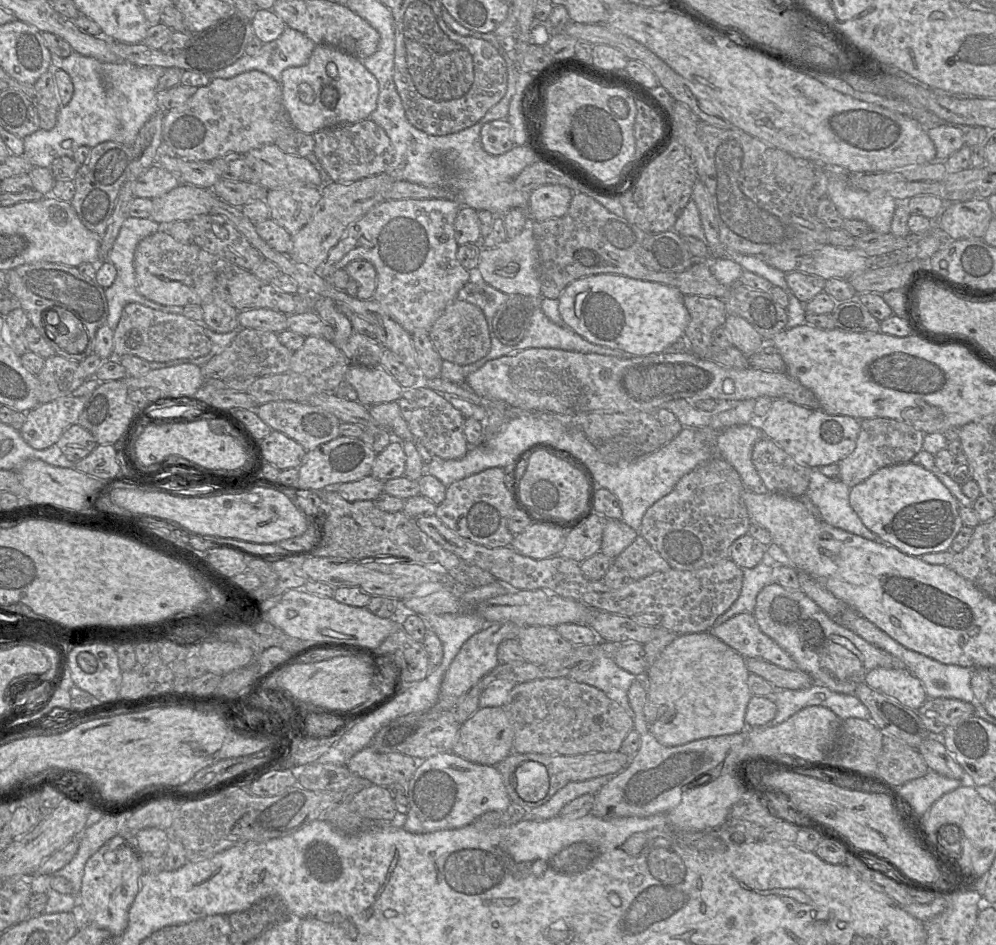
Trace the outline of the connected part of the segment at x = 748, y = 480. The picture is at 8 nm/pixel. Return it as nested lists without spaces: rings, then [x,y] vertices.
[[[750,424],[728,427],[716,437],[716,455],[733,466],[746,489],[756,493],[766,490],[752,463],[751,453],[755,442],[763,437],[761,428]]]

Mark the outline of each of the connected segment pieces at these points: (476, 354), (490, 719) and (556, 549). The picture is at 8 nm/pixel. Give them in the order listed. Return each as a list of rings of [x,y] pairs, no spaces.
[[[455,299],[440,314],[429,330],[430,339],[443,360],[468,365],[485,357],[491,338],[483,311],[465,300]]]
[[[503,707],[479,708],[461,724],[451,751],[466,760],[496,766],[513,752],[514,731]]]
[[[531,524],[525,531],[514,536],[511,547],[518,553],[545,559],[556,556],[565,545],[567,531],[540,524]]]

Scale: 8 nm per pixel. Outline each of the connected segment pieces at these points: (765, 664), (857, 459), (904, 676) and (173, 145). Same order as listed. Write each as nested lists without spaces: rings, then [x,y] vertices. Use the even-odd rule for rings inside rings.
[[[745,658],[749,673],[757,674],[770,682],[774,688],[799,690],[813,685],[813,678],[801,670],[783,669],[773,663],[757,658]]]
[[[870,418],[860,421],[855,449],[840,460],[838,479],[853,487],[883,467],[910,462],[922,449],[925,434],[911,425],[890,418]]]
[[[905,667],[875,668],[865,675],[864,682],[912,710],[918,710],[927,699],[923,684]]]
[[[251,70],[251,71],[240,73],[228,79],[223,79],[223,78],[212,79],[208,85],[197,87],[196,92],[184,104],[182,104],[177,108],[168,110],[165,113],[163,123],[162,123],[162,143],[159,147],[159,154],[173,154],[187,161],[211,162],[212,160],[224,156],[231,152],[246,154],[252,149],[260,148],[262,146],[269,145],[269,144],[274,144],[275,141],[279,139],[281,136],[287,135],[288,133],[294,130],[296,129],[289,119],[288,113],[286,111],[283,102],[281,84],[264,72]]]

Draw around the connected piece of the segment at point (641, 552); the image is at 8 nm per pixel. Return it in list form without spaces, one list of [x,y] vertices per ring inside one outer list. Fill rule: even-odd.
[[[640,534],[613,559],[613,564],[624,569],[633,580],[671,568],[668,562]]]

